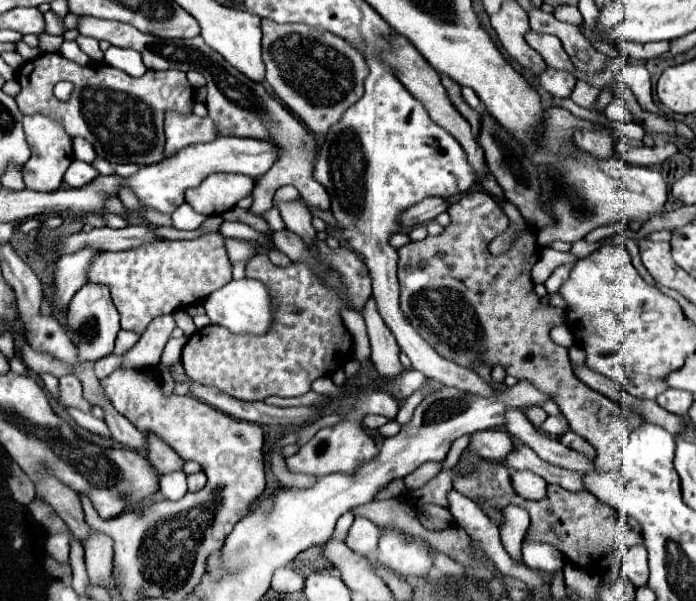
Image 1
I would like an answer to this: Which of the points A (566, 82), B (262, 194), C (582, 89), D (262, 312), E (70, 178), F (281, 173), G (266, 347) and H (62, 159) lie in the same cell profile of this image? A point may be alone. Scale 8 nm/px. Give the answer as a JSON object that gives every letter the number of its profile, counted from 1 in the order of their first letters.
{"A":1,"B":2,"C":3,"D":4,"E":5,"F":2,"G":6,"H":7}

